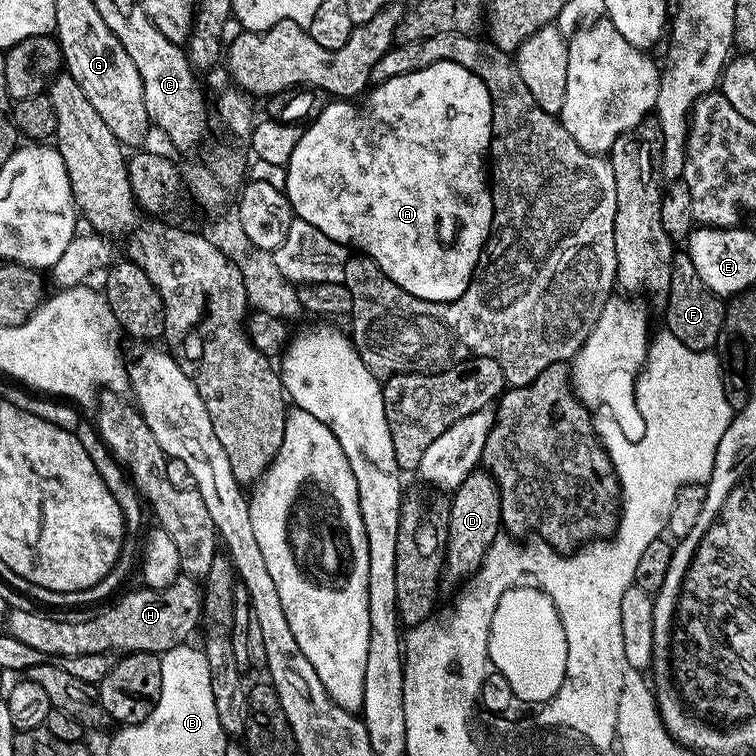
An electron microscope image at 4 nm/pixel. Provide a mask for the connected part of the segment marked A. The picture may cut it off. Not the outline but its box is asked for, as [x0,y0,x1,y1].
[283,60,492,304]

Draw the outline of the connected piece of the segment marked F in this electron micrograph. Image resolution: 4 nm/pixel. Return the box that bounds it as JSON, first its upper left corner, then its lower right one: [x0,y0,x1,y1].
[664,250,725,353]

